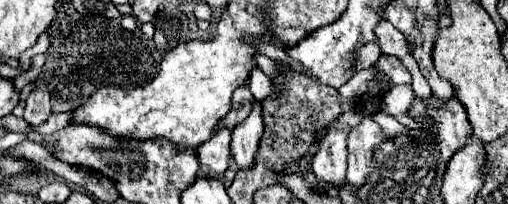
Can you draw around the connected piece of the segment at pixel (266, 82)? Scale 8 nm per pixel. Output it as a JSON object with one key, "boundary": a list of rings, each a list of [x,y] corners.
{"boundary":[[[254,67],[254,69],[252,69],[252,75],[250,75],[250,79],[248,79],[248,85],[250,85],[252,95],[254,95],[258,101],[262,101],[264,97],[270,97],[270,95],[276,93],[276,91],[272,91],[272,81],[268,79],[268,75],[266,75],[260,67]]]}

